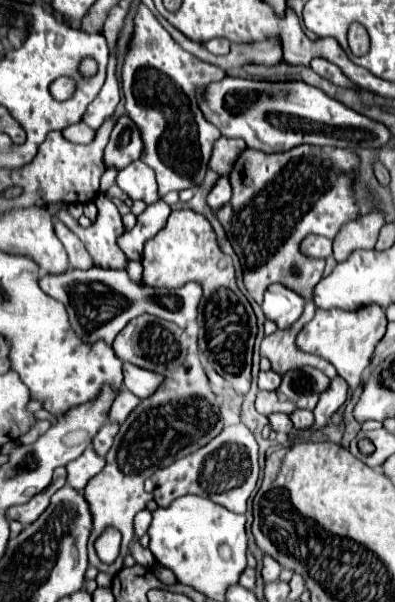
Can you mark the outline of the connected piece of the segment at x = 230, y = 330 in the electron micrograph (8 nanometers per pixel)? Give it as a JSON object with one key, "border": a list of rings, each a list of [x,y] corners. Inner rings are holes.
{"border":[[[174,209],[166,225],[146,241],[142,251],[142,281],[154,287],[180,287],[180,283],[202,283],[202,299],[198,311],[198,345],[212,367],[240,393],[250,389],[252,347],[256,337],[256,317],[236,287],[232,259],[220,251],[212,225],[190,209]]]}

